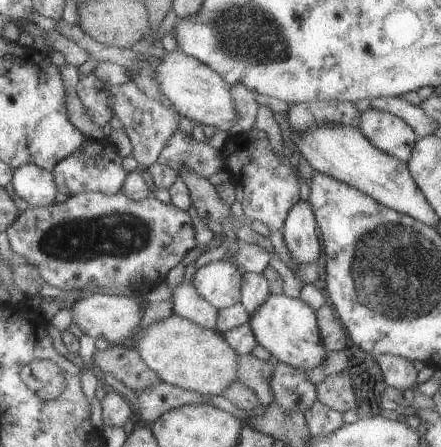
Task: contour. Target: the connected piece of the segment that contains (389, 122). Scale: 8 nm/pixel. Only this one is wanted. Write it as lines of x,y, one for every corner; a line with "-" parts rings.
370,106
363,112
359,128
382,151
406,163
412,159
417,133
401,117

